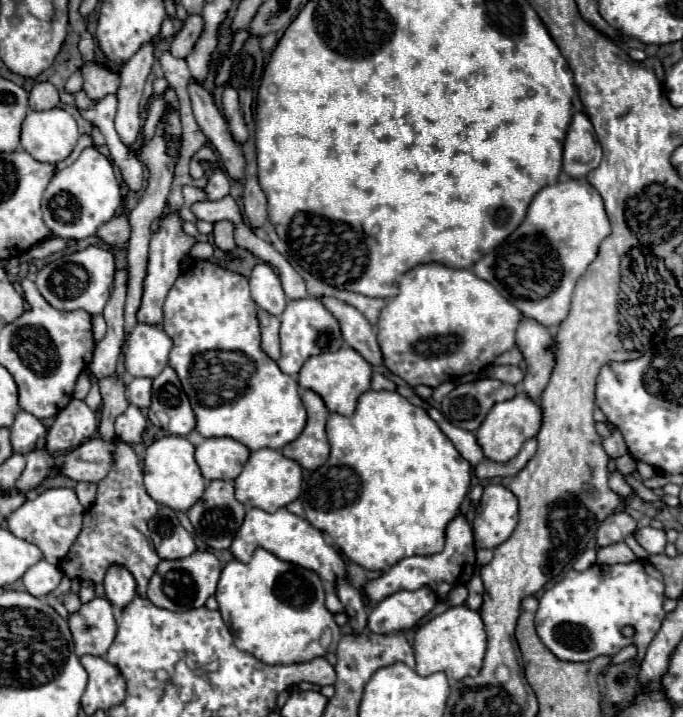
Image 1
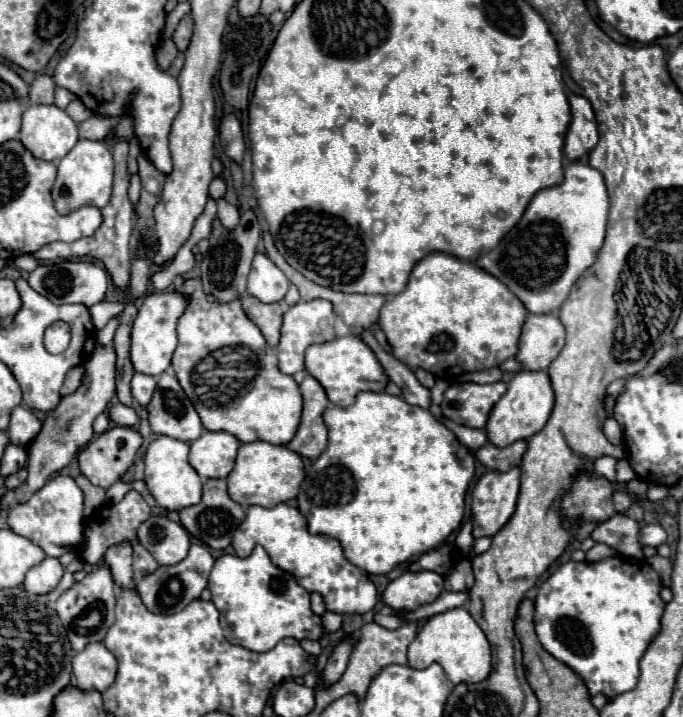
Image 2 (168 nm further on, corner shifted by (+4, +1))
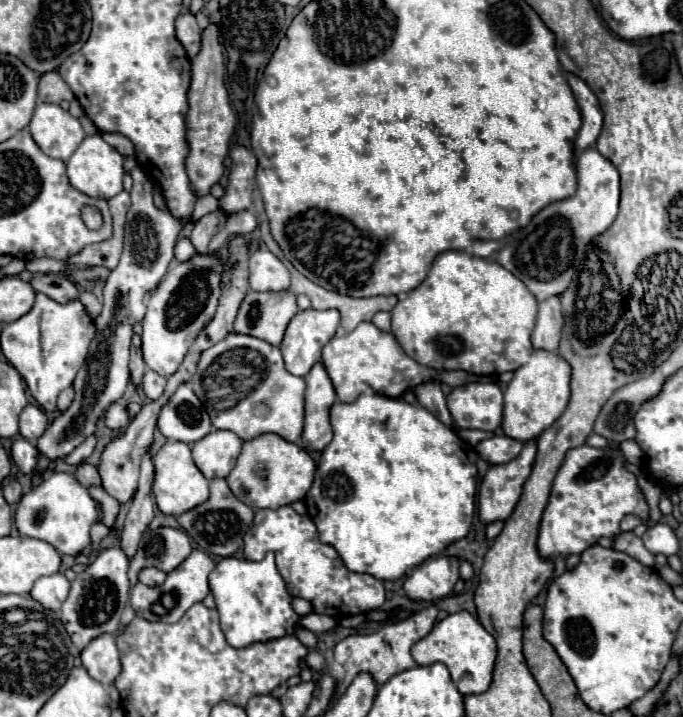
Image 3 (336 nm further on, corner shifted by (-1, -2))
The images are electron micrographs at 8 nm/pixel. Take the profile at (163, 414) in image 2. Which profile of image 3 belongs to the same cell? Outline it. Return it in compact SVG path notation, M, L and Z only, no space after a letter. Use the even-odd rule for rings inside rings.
M184 382L168 398L158 416L158 430L168 440L194 444L212 432L212 422L196 394Z

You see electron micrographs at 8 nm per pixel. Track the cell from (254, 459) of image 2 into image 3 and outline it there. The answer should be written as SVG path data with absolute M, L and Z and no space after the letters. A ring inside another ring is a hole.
M262 434L242 444L238 462L234 470L228 474L226 482L232 494L240 502L248 504L250 508L276 510L280 506L292 504L306 496L314 480L314 470L316 470L316 464L302 446L286 442L284 438L278 438L278 434Z

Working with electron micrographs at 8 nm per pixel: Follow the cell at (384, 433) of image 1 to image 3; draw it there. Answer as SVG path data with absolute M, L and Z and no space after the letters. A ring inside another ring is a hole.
M362 394L352 404L342 404L342 402L334 404L330 408L330 422L334 428L334 438L322 452L322 458L320 458L320 464L318 464L318 470L314 476L314 484L304 498L304 504L308 508L308 516L314 520L316 528L320 532L320 540L326 544L332 544L338 550L338 554L348 570L364 572L378 580L398 580L408 570L416 568L430 556L438 556L452 542L462 540L468 534L468 530L472 526L472 518L474 518L474 508L476 508L476 474L478 474L476 460L478 460L478 454L476 454L474 446L460 440L430 410L426 410L420 404L408 404L406 400L400 400L400 398L388 398L382 394Z

